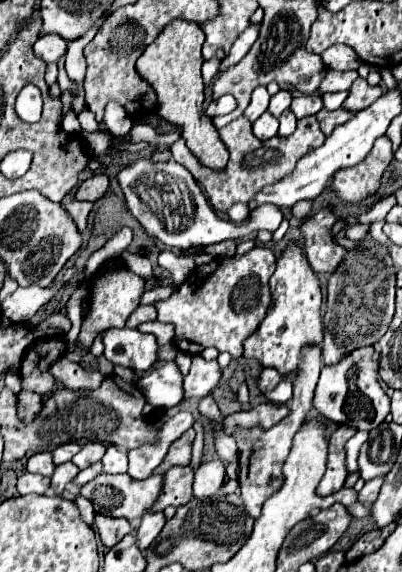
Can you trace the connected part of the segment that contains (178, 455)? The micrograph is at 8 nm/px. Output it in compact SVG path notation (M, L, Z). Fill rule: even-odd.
M189 428L179 440L175 440L165 456L165 460L159 464L157 474L165 474L171 466L189 466L191 464L191 444L195 438L195 430Z

